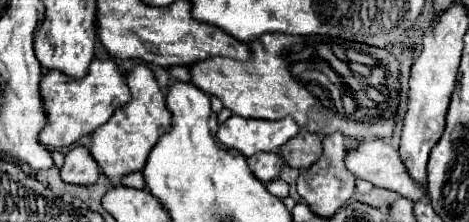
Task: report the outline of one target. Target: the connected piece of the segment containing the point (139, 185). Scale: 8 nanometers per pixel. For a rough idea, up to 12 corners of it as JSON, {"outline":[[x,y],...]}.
{"outline":[[129,173],[121,179],[123,185],[145,189],[143,173]]}

